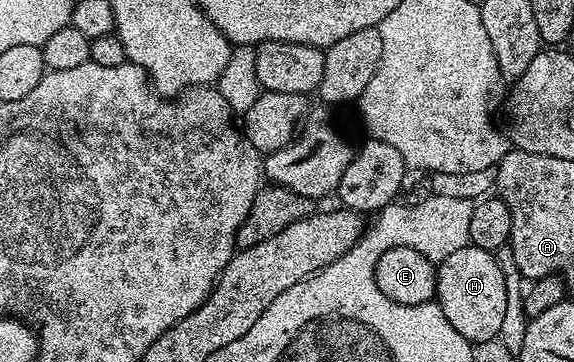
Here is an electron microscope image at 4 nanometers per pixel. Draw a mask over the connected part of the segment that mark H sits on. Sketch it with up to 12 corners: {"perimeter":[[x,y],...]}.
{"perimeter":[[474,246],[438,261],[437,302],[472,345],[501,330],[505,274]]}

